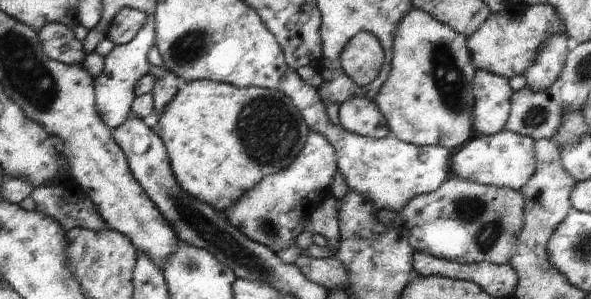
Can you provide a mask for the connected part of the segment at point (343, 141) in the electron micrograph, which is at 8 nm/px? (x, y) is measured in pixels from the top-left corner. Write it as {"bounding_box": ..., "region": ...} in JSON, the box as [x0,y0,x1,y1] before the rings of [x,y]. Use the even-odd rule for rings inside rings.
{"bounding_box":[278,70,452,212],"region":[[[285,70],[278,89],[293,102],[309,131],[322,135],[331,144],[336,159],[336,171],[340,173],[348,191],[361,194],[377,211],[387,209],[398,212],[412,197],[435,191],[450,175],[452,153],[449,149],[408,144],[391,133],[379,139],[368,138],[330,122],[325,112],[325,104],[316,88],[303,83],[295,70]]]}

